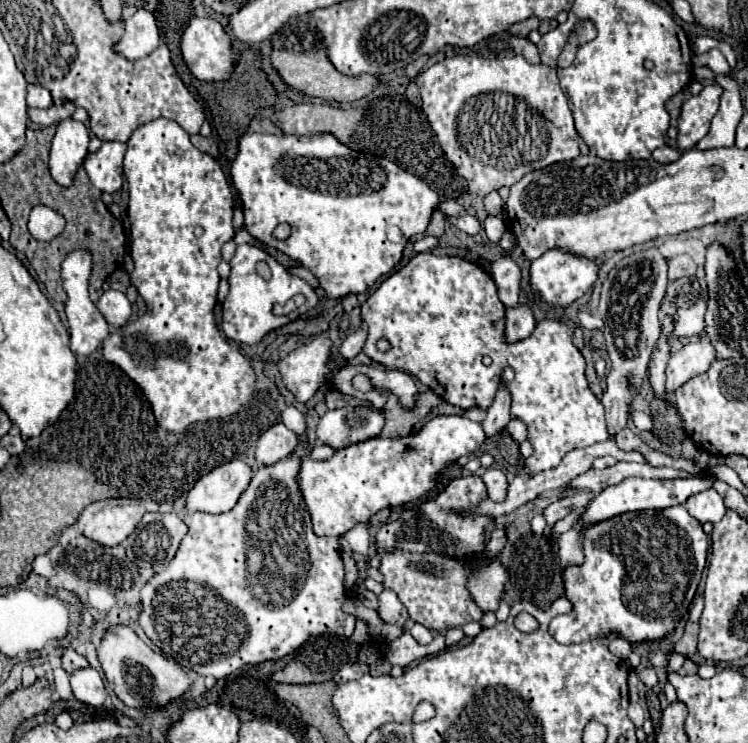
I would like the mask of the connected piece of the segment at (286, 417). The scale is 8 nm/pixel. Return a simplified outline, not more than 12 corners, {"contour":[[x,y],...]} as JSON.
{"contour":[[295,406],[281,412],[287,428],[293,428],[305,442],[305,416]]}

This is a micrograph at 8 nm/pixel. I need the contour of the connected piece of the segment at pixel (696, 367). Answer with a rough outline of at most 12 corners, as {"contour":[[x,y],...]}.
{"contour":[[705,336],[667,362],[667,392],[707,372],[715,350]]}

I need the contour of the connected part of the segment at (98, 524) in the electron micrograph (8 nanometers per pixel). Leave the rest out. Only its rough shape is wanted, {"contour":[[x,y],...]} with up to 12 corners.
{"contour":[[153,500],[89,504],[77,530],[101,546],[121,544]]}

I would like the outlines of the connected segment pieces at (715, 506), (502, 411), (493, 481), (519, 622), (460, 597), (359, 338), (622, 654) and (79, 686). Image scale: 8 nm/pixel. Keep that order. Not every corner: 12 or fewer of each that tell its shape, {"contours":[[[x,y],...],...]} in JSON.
{"contours":[[[713,488],[691,496],[685,508],[701,524],[719,522],[727,510]],[[501,388],[487,410],[483,430],[493,438],[509,424],[511,396]],[[489,468],[483,472],[487,496],[503,500],[507,478],[501,470]],[[521,612],[515,618],[515,626],[521,632],[537,630],[539,622]],[[393,548],[383,586],[429,630],[481,620],[467,558]],[[353,330],[341,344],[343,358],[363,352],[367,330]],[[625,638],[609,642],[609,650],[617,658],[627,658],[633,646]],[[91,666],[71,674],[73,696],[89,706],[105,702],[101,674]]]}

